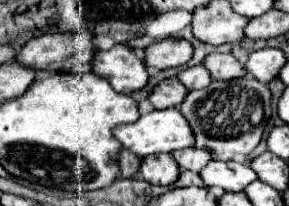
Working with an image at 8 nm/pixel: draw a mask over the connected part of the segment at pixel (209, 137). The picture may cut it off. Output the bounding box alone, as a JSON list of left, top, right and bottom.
[179,76,271,160]

